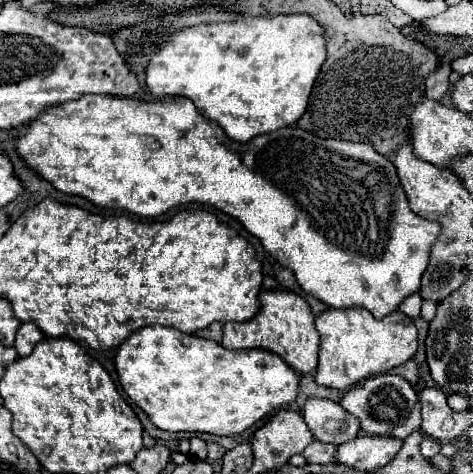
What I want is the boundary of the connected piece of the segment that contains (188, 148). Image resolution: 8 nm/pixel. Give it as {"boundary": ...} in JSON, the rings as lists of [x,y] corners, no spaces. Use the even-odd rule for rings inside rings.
{"boundary":[[[87,94],[75,102],[65,102],[55,108],[49,108],[39,120],[29,122],[29,132],[17,140],[17,152],[25,158],[25,162],[37,170],[45,180],[49,180],[53,186],[61,188],[65,194],[77,194],[87,200],[91,200],[95,206],[101,208],[117,208],[127,210],[135,216],[143,218],[157,218],[165,212],[169,212],[173,206],[181,204],[209,204],[233,218],[237,218],[253,236],[257,236],[263,244],[263,248],[285,268],[293,270],[297,282],[301,288],[311,294],[313,298],[325,302],[331,308],[367,308],[375,318],[383,318],[385,314],[399,308],[403,298],[417,292],[421,286],[421,276],[429,266],[431,248],[435,244],[435,238],[441,232],[441,226],[437,222],[425,220],[417,216],[409,208],[409,200],[401,188],[397,170],[387,156],[381,156],[371,148],[371,144],[355,144],[347,140],[323,140],[317,136],[311,136],[311,132],[303,132],[299,126],[287,126],[271,134],[255,136],[249,142],[241,144],[223,134],[223,130],[201,116],[193,102],[189,98],[159,98],[159,100],[143,100],[143,98],[123,98],[123,96],[111,96],[111,94]]]}

